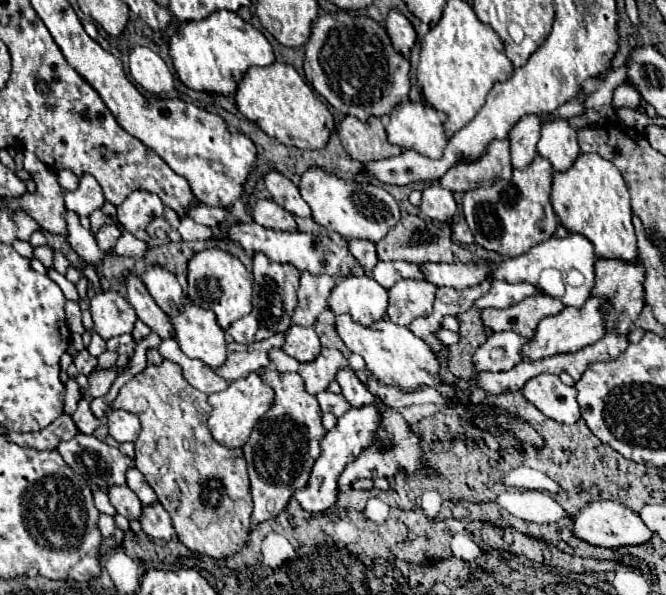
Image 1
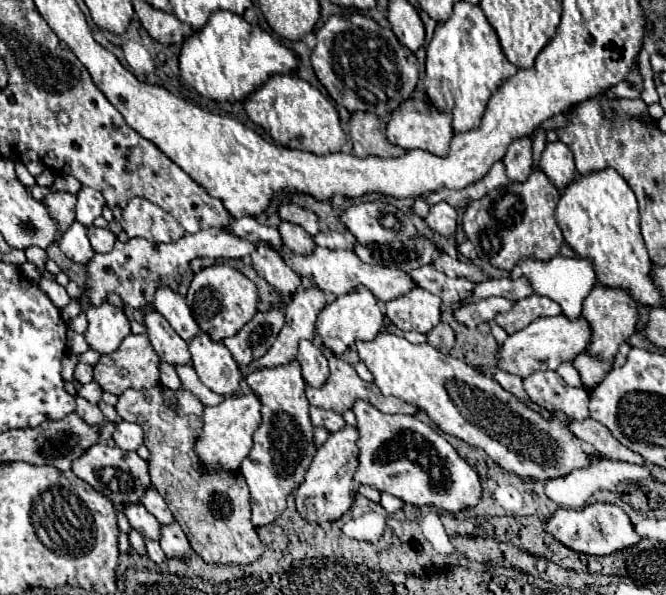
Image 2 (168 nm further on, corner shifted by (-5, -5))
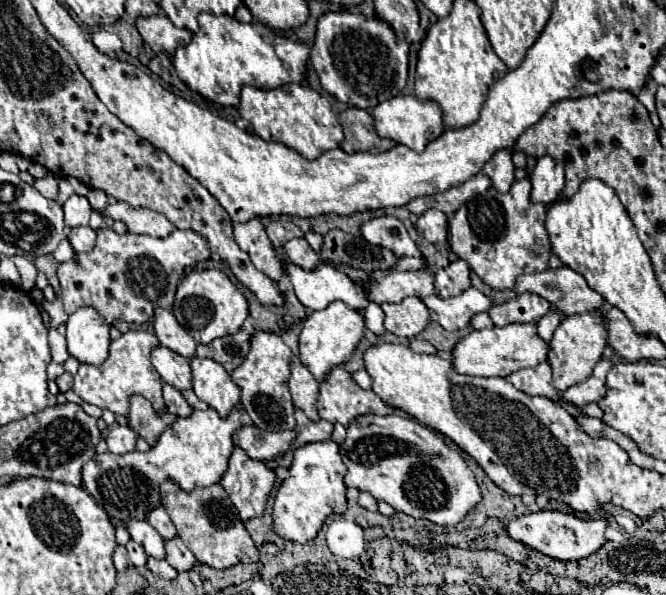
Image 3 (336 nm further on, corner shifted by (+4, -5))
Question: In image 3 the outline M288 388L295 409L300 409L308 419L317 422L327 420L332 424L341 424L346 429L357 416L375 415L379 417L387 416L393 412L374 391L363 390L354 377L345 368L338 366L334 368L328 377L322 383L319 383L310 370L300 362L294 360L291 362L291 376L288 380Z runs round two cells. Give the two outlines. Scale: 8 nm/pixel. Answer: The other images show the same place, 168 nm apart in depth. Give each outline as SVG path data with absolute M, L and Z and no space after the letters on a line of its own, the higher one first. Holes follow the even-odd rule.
M300 360L291 362L291 376L288 380L288 388L295 409L302 410L306 417L313 420L313 422L321 420L317 411L319 382Z
M338 366L334 368L322 383L319 383L319 397L317 401L317 411L321 420L327 420L332 424L341 424L346 429L357 416L375 415L379 417L387 416L393 412L374 391L363 390L354 377L345 368Z

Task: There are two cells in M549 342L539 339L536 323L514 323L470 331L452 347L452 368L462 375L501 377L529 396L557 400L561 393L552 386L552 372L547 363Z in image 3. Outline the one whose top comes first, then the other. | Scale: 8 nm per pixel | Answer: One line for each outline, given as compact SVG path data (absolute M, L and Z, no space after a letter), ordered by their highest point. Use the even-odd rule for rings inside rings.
M514 323L470 331L452 347L452 368L462 375L501 377L547 362L549 342L539 339L536 323Z
M547 362L535 365L534 368L516 370L508 374L505 380L529 396L545 396L545 398L557 400L561 395L552 386L552 372Z

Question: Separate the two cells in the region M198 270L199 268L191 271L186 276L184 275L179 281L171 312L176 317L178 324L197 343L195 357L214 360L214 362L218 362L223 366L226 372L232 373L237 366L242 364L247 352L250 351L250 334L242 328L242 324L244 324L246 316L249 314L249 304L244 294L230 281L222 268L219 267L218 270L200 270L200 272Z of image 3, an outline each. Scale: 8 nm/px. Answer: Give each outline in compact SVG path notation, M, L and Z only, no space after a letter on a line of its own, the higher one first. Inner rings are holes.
M199 268L184 275L179 281L171 312L197 345L205 345L215 338L229 337L243 330L242 324L249 314L249 304L222 268L198 270Z
M241 330L229 337L215 338L205 345L197 345L195 357L214 360L223 366L226 372L232 373L242 364L250 351L250 334Z

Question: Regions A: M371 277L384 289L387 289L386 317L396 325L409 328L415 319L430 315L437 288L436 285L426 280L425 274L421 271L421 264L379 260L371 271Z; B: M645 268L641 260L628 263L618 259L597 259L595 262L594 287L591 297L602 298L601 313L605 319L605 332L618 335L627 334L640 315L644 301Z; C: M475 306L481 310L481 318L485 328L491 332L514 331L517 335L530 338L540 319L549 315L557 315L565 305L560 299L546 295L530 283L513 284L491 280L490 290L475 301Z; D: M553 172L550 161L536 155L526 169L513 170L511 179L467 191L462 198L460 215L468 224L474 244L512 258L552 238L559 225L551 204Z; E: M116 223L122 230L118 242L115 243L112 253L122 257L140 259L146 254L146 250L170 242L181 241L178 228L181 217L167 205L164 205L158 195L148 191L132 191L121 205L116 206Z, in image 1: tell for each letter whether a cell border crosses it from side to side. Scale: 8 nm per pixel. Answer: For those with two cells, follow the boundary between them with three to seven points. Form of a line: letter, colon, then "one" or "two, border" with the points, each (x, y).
A: two, border (426, 280), (402, 278), (387, 290)
B: one
C: two, border (540, 293), (530, 294), (505, 308), (487, 307), (481, 310)
D: one
E: two, border (122, 229), (131, 232), (150, 246)

